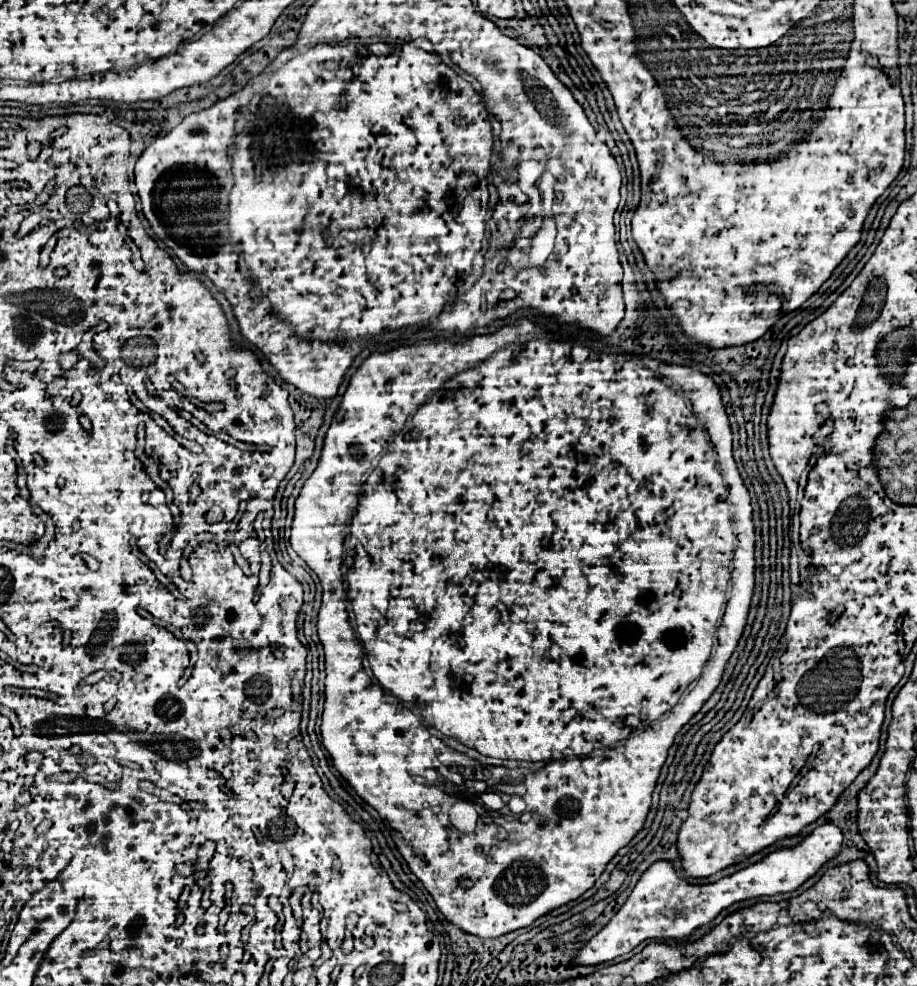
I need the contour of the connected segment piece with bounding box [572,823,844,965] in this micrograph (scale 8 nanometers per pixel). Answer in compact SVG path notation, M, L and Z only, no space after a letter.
M826 823L822 827L816 827L796 847L778 849L768 857L764 857L762 861L708 885L690 885L688 881L684 881L674 873L668 861L656 861L642 873L630 897L608 921L608 925L604 925L590 941L586 941L578 949L576 957L572 959L572 965L598 965L618 955L626 955L636 945L650 939L686 941L698 927L714 921L714 917L722 909L730 907L732 903L752 899L752 897L770 897L776 893L788 893L798 889L824 863L834 859L842 851L842 847L844 847L844 833L840 831L840 827Z

